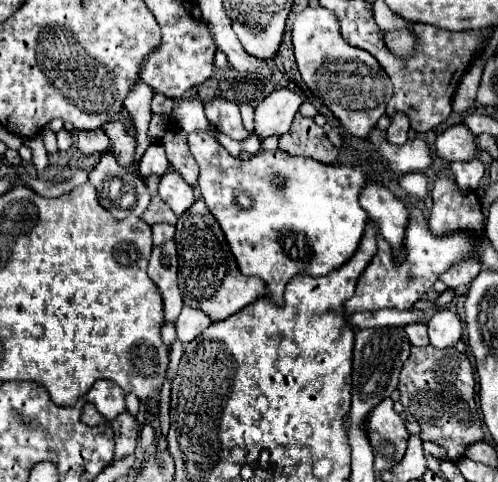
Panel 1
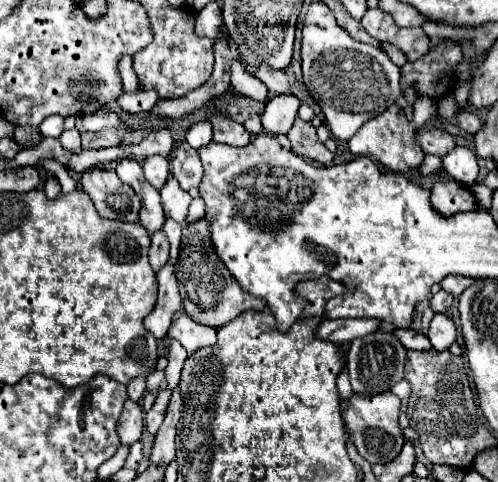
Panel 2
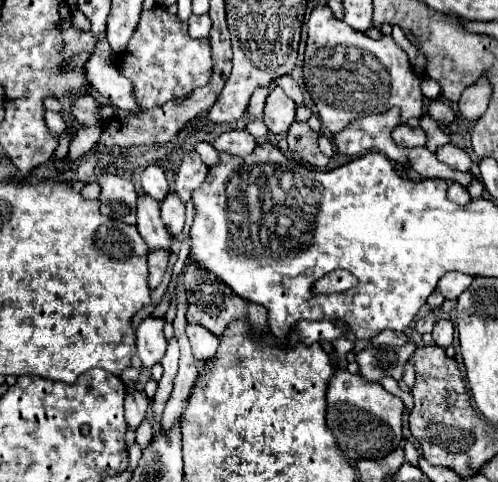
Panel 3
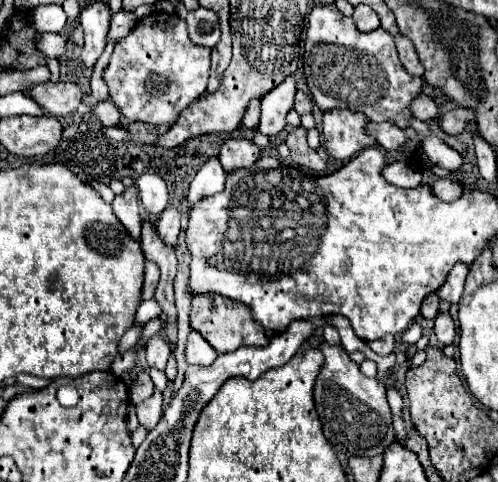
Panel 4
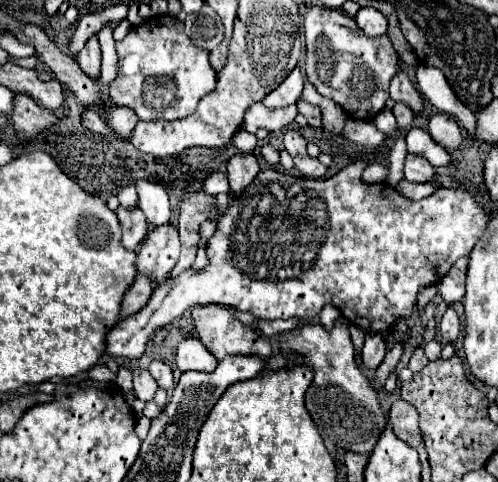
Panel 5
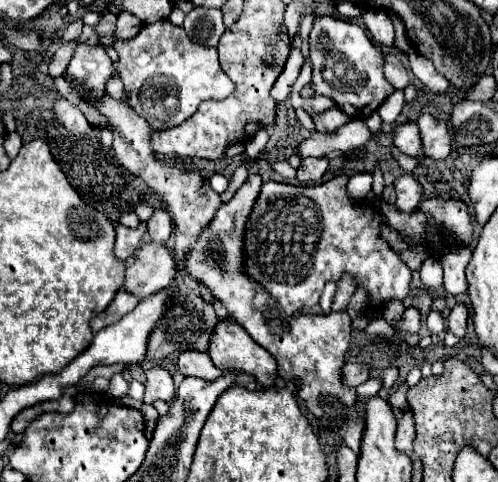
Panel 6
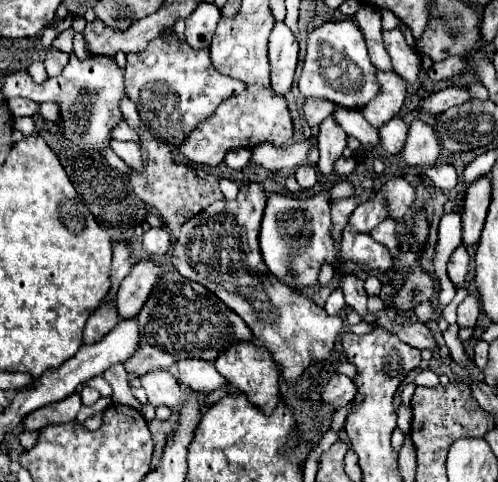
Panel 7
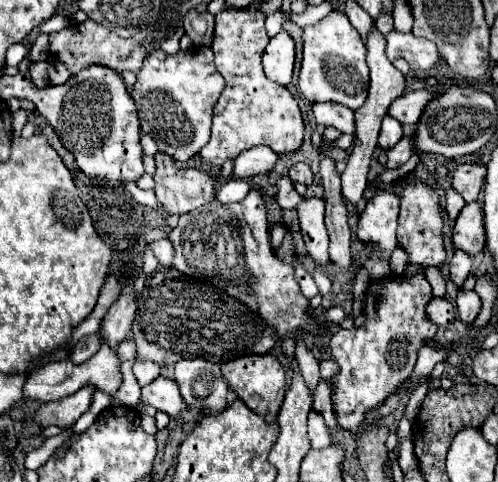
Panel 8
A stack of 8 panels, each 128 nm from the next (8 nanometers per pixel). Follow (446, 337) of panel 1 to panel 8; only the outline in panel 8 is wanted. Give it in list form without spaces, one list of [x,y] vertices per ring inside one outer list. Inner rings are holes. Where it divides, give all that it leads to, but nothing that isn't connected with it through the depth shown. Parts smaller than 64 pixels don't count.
[[[460,290],[456,298],[456,308],[458,308],[458,316],[462,318],[462,322],[472,324],[482,308],[482,300],[474,290]]]

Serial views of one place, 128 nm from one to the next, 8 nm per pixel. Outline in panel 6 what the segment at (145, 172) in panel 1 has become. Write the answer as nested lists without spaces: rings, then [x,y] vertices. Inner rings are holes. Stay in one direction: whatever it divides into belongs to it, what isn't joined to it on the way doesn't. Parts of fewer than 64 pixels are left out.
[[[156,208],[154,216],[148,222],[148,236],[152,242],[166,244],[172,234],[172,220],[170,214],[164,208]]]

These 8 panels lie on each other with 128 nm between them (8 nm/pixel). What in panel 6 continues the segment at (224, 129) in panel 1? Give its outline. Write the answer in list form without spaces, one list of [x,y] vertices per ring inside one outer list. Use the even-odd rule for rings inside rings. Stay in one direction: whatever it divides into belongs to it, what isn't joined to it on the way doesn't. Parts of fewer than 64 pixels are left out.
[[[258,174],[238,188],[230,202],[224,202],[212,224],[200,232],[196,244],[184,258],[184,268],[194,282],[206,286],[214,300],[224,304],[234,324],[240,324],[262,348],[266,348],[278,362],[278,376],[298,384],[298,396],[306,402],[308,410],[322,420],[322,426],[336,430],[346,446],[360,452],[360,438],[364,430],[364,408],[356,402],[356,390],[342,386],[340,368],[344,366],[344,354],[350,342],[350,316],[346,312],[330,314],[296,314],[284,316],[280,306],[260,284],[244,276],[244,228],[260,194],[262,178]]]

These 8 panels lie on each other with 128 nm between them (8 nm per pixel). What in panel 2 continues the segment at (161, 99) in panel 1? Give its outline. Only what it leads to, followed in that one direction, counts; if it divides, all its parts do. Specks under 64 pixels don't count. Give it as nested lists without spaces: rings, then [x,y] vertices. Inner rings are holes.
[[[122,92],[116,98],[116,104],[120,110],[128,112],[128,114],[138,114],[138,112],[148,112],[156,102],[158,102],[158,94],[156,92]]]

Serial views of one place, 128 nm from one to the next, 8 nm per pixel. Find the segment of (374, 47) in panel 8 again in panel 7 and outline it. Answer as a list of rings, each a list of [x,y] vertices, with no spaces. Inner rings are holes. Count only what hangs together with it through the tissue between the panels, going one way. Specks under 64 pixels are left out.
[[[376,70],[376,78],[380,80],[380,96],[374,96],[360,114],[370,122],[372,128],[380,130],[388,120],[392,120],[406,98],[406,82],[396,72],[380,72]]]

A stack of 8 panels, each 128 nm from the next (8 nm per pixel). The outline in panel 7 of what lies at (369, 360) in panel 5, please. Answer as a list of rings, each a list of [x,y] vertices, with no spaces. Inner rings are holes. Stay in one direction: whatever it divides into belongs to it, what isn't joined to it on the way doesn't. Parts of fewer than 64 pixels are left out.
[[[334,374],[330,376],[328,384],[322,388],[322,404],[328,406],[332,412],[336,412],[338,408],[352,402],[354,394],[356,386],[352,384],[352,380],[344,374]]]

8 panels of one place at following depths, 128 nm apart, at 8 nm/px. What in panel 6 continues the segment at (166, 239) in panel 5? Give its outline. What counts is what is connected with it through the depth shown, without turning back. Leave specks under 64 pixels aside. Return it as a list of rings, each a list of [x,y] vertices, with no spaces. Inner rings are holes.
[[[146,242],[136,252],[134,260],[126,268],[124,290],[132,292],[138,300],[144,300],[158,290],[170,286],[176,276],[176,264],[164,244]]]

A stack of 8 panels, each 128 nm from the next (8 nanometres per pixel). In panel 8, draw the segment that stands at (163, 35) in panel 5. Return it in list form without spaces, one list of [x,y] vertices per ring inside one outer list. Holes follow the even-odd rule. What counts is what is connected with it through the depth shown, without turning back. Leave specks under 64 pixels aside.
[[[194,46],[170,56],[156,50],[144,58],[144,66],[136,78],[132,98],[138,108],[142,132],[150,134],[158,150],[174,158],[174,162],[188,162],[194,158],[210,138],[212,108],[224,90],[224,78],[214,66],[214,52]]]

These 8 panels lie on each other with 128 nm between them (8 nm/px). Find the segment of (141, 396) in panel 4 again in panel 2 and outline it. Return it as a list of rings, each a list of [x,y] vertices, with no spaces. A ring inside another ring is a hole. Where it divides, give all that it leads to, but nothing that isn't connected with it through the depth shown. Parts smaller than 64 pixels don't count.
[[[126,400],[124,402],[124,412],[120,416],[120,424],[118,424],[118,436],[122,440],[122,444],[132,444],[142,436],[142,428],[144,428],[144,412],[142,412],[142,404],[134,402],[134,400]]]

